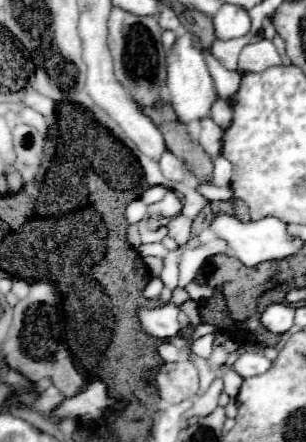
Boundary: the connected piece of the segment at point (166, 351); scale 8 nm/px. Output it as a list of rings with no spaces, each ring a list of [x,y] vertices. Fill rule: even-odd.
[[[163,342],[163,344],[159,346],[159,356],[161,356],[165,362],[175,362],[175,360],[179,360],[179,350],[177,350],[173,344]]]

